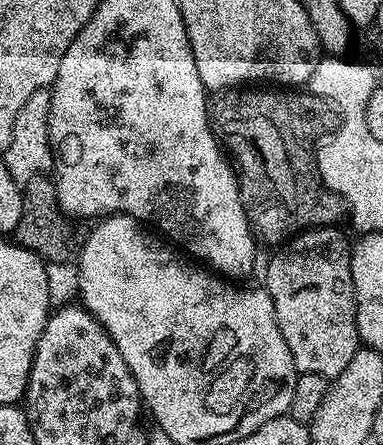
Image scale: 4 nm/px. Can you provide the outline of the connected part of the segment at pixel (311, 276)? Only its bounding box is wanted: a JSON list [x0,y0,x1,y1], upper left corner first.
[265,226,361,381]

